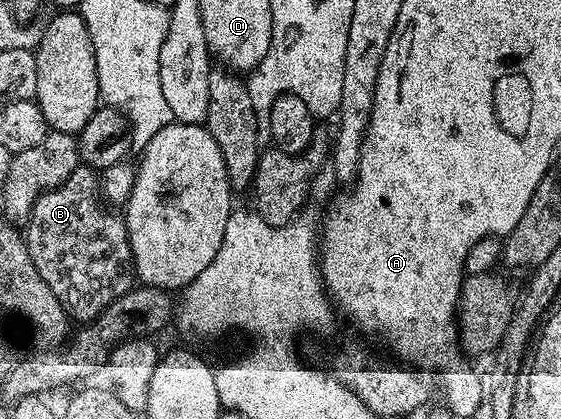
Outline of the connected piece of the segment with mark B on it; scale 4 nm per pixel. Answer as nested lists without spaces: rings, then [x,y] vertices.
[[[83,163],[77,164],[70,179],[63,181],[57,189],[44,190],[44,194],[34,203],[26,222],[26,240],[30,259],[34,259],[34,267],[38,267],[50,291],[54,291],[69,314],[75,320],[77,317],[80,323],[95,321],[104,309],[133,288],[134,266],[128,228],[123,216],[102,200],[97,170],[89,169]]]

